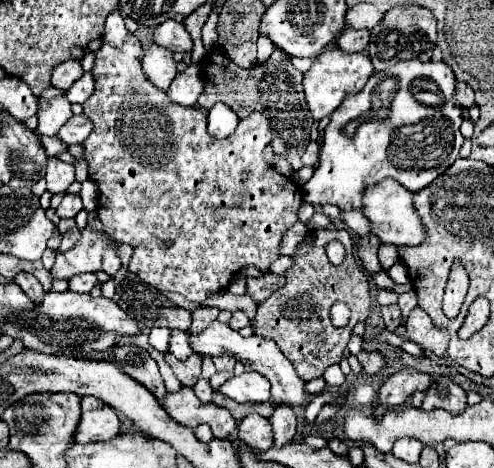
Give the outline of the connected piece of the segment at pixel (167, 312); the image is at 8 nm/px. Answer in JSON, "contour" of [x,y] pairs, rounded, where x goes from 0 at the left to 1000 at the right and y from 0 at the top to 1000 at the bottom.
{"contour":[[[241,579],[233,588],[233,609],[241,635],[257,647],[257,669],[265,669],[265,677],[273,677],[289,703],[338,699],[383,707],[387,669],[358,656],[265,579]]]}

